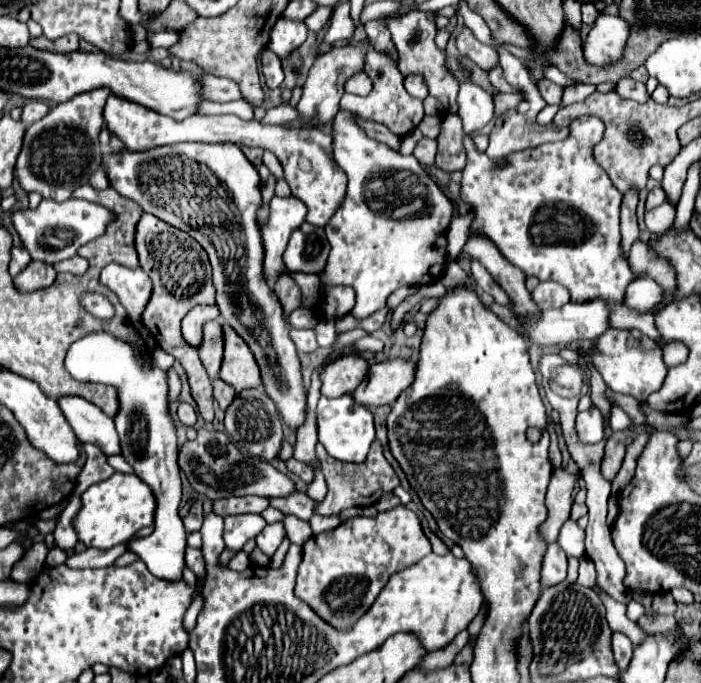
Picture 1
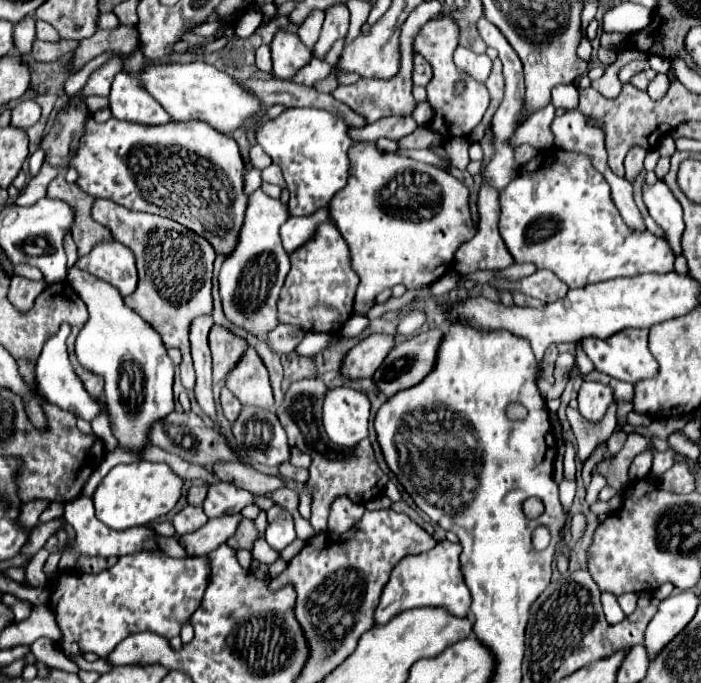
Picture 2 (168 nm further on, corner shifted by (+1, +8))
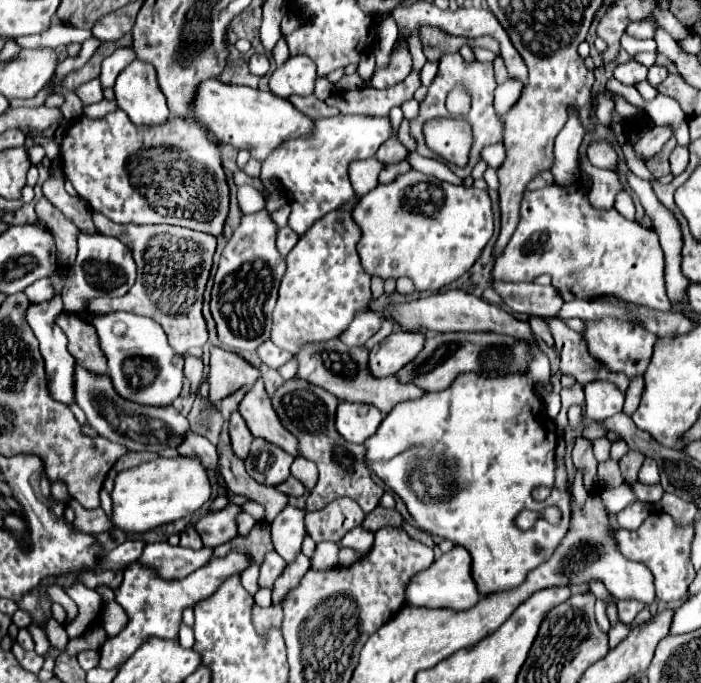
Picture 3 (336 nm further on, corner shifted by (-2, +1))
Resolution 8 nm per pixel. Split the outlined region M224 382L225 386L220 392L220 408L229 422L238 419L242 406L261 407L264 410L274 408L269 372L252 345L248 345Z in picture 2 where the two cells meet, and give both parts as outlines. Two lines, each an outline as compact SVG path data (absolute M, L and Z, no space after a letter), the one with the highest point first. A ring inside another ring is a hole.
M248 345L224 382L242 406L261 407L264 410L274 408L269 372L252 345Z
M223 386L220 396L220 408L223 411L223 415L225 415L225 418L227 418L229 422L234 422L235 419L238 419L242 404L239 399L236 399L235 395L231 394L231 391L227 390L227 386Z

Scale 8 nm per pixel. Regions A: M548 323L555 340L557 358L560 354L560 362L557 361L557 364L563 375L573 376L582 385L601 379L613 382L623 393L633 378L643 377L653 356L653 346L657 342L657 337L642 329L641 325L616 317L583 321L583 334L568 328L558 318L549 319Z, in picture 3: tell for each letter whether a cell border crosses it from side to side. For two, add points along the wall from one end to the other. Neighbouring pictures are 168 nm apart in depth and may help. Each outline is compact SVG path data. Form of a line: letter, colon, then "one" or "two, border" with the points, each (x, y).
A: two, border (583, 334), (587, 349), (594, 357), (612, 372), (622, 372), (631, 379)

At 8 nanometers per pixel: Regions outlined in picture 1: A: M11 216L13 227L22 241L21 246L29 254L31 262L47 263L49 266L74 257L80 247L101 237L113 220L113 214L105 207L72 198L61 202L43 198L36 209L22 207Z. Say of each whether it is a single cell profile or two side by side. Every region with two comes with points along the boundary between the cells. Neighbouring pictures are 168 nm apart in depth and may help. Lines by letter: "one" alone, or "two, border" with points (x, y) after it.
A: one

